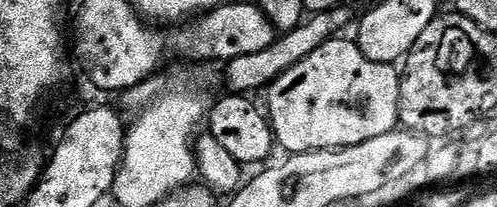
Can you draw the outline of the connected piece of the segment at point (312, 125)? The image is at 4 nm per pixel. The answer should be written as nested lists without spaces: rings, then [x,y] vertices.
[[[351,38],[328,40],[294,69],[267,88],[266,114],[275,142],[288,155],[307,151],[335,151],[338,147],[362,145],[382,133],[397,130],[400,123],[401,72],[393,64],[370,61]]]

